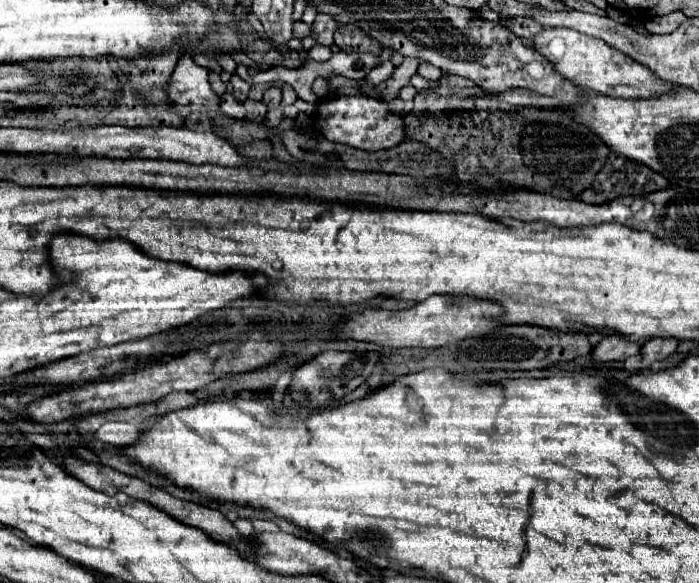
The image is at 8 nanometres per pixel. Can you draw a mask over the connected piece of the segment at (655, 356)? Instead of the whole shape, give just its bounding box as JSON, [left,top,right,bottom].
[640,339,678,363]

